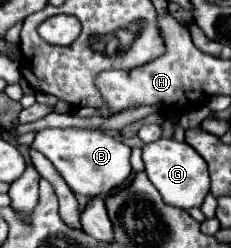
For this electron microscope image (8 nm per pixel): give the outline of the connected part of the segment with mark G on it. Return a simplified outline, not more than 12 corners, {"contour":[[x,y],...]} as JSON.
{"contour":[[145,144],[147,178],[165,204],[201,208],[207,162],[189,144]]}

